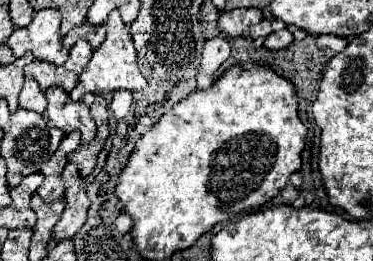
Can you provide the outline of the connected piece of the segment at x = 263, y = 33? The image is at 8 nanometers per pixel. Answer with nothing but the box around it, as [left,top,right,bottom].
[247,19,273,39]

